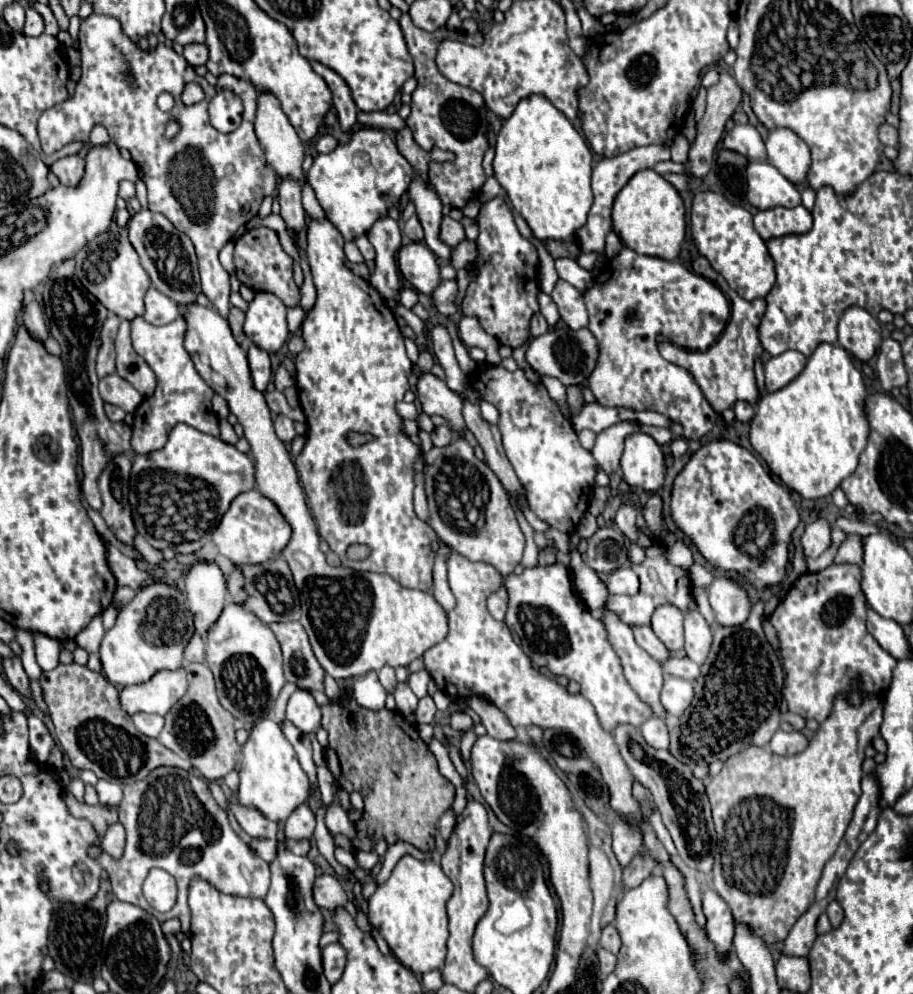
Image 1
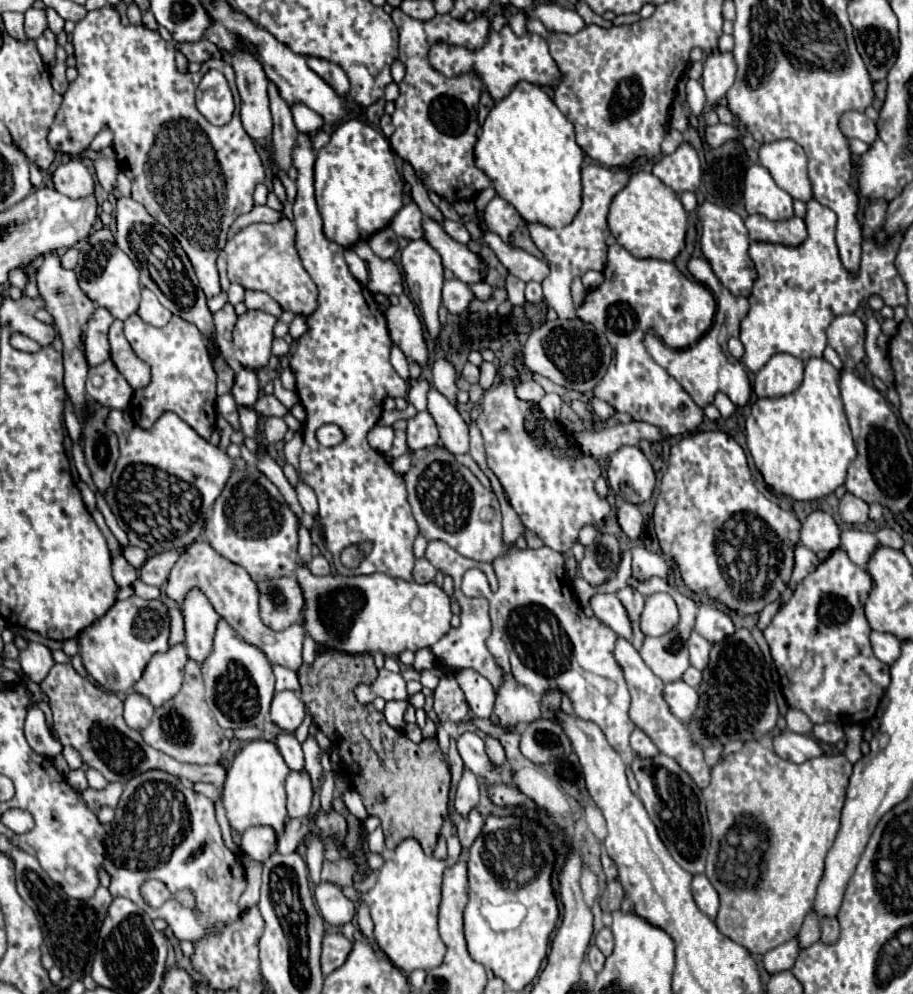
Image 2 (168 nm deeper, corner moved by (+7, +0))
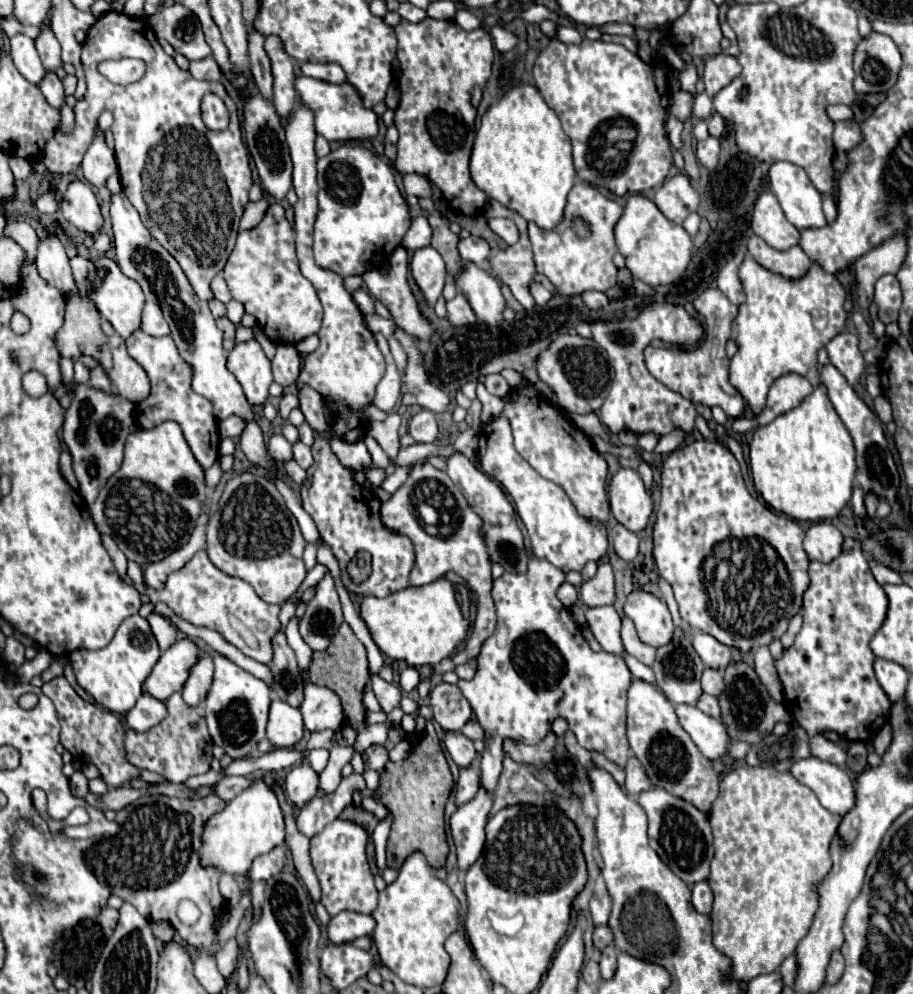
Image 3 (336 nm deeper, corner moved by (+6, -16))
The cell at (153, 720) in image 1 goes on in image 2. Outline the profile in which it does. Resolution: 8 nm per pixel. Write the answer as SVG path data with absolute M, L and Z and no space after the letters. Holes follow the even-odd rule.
M128 692L124 700L126 724L134 730L142 730L150 722L150 716L154 716L154 706L150 704L150 700L138 692Z

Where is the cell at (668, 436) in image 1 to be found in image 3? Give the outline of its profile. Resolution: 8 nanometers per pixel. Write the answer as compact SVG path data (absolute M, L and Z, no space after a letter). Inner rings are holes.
M641 461L641 463L638 467L638 472L645 484L645 488L647 489L648 492L650 492L651 487L654 482L651 466L648 463L646 463L645 461Z

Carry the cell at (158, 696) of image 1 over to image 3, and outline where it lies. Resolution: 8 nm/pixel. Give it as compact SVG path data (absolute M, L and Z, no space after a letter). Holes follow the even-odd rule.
M177 640L153 666L143 684L145 692L163 702L173 692L179 692L189 676L189 668L197 662L197 654L199 648L191 640Z

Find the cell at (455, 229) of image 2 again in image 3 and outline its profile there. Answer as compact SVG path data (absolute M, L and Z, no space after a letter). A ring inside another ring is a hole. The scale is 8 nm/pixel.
M469 236L465 240L459 240L459 254L463 260L467 262L475 262L479 266L483 266L491 254L491 248L489 244L483 240L483 238L477 238L477 236Z

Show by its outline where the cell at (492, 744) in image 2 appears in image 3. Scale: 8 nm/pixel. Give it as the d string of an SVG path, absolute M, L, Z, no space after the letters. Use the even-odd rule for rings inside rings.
M481 786L477 796L471 802L457 808L457 812L451 816L449 826L457 848L461 870L467 870L483 852L485 824L487 824L491 806L493 806L493 794Z

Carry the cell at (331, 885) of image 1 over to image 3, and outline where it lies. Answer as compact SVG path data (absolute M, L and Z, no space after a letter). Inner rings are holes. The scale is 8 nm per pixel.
M339 912L327 924L327 936L333 944L353 942L359 936L369 936L375 928L375 920L359 912Z

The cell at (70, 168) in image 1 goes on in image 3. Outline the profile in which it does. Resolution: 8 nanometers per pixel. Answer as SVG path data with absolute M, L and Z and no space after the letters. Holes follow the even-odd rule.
M73 180L67 186L61 200L61 212L67 222L89 234L95 234L103 224L97 196L91 186L81 180Z

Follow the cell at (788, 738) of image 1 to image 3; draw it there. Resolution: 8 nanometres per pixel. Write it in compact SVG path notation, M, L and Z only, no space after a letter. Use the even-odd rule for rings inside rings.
M809 756L807 760L795 762L789 772L797 782L809 786L827 810L843 816L855 806L853 782L843 768Z

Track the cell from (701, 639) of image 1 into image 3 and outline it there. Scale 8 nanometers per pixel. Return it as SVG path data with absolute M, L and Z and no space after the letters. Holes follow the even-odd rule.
M705 668L703 676L701 676L701 686L703 686L705 694L719 696L723 692L723 676L721 676L721 672L715 670L715 668Z

